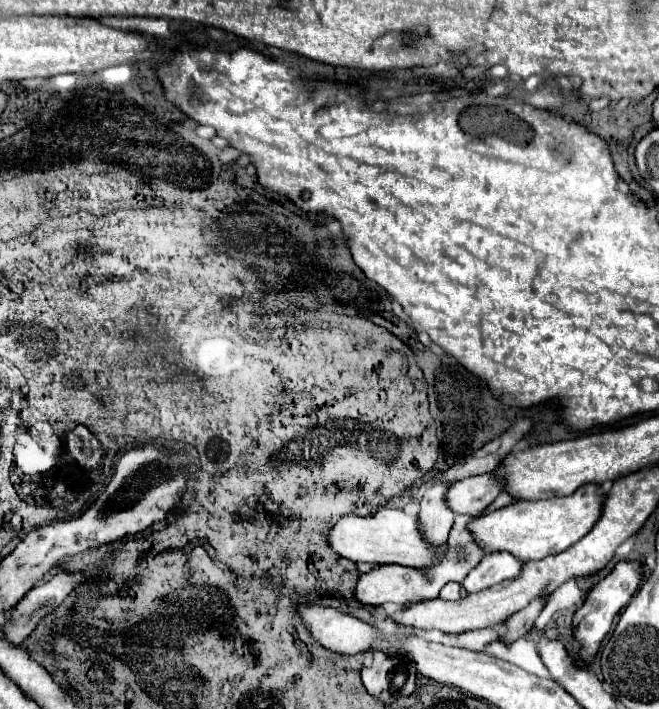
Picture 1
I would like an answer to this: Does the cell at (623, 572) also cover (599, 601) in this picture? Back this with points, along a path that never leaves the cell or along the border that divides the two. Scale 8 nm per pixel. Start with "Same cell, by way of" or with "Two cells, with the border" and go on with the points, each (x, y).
Same cell, by way of (604, 587)

